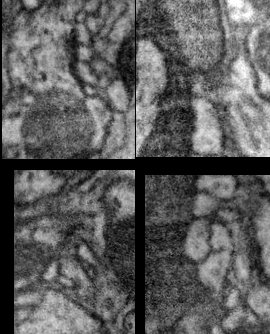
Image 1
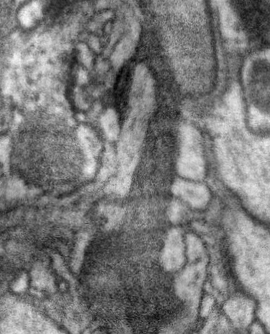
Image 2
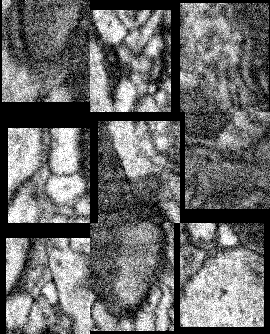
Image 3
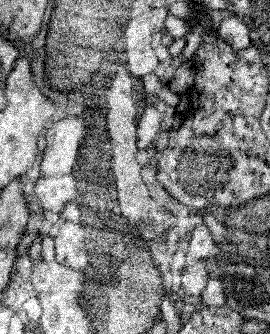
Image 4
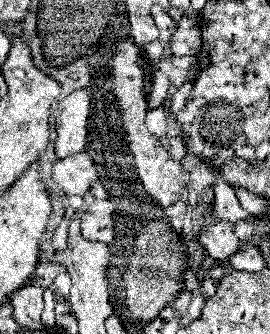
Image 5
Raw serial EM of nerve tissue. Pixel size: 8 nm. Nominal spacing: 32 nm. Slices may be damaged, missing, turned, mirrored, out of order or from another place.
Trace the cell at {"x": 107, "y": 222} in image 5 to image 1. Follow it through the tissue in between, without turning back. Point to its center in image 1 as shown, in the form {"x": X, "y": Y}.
{"x": 195, "y": 242}

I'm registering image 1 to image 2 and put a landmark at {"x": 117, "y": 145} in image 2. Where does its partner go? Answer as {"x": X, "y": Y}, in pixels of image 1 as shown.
{"x": 126, "y": 116}

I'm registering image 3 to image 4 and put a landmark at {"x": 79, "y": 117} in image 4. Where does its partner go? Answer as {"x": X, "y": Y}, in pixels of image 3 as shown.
{"x": 68, "y": 80}

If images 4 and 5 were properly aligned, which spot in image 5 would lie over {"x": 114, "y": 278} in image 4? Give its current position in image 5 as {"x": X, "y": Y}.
{"x": 134, "y": 252}

